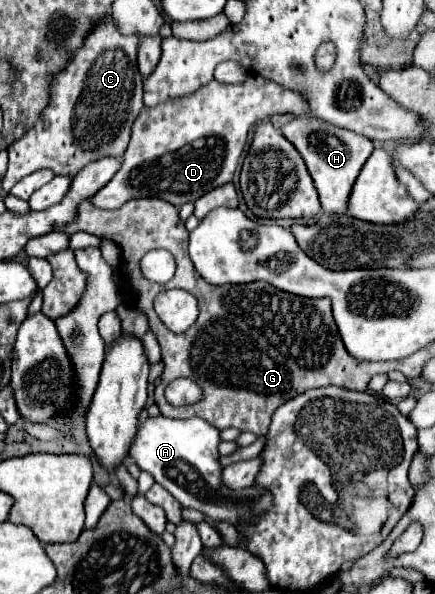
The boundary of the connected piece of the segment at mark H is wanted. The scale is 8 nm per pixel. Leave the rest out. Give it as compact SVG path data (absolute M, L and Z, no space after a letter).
M315 116L293 118L281 128L281 132L289 142L293 142L293 146L305 158L307 170L319 192L323 210L329 214L347 214L347 202L349 202L353 182L357 180L357 174L361 172L363 164L371 156L375 144L369 138L353 134L351 130L345 130L345 128L337 128Z

